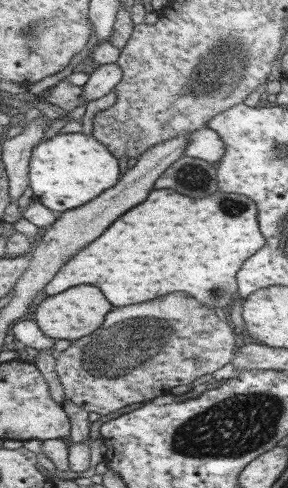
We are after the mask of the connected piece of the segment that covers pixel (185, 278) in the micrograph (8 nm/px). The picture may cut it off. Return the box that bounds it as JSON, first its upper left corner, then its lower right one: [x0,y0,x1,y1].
[44,189,266,311]

